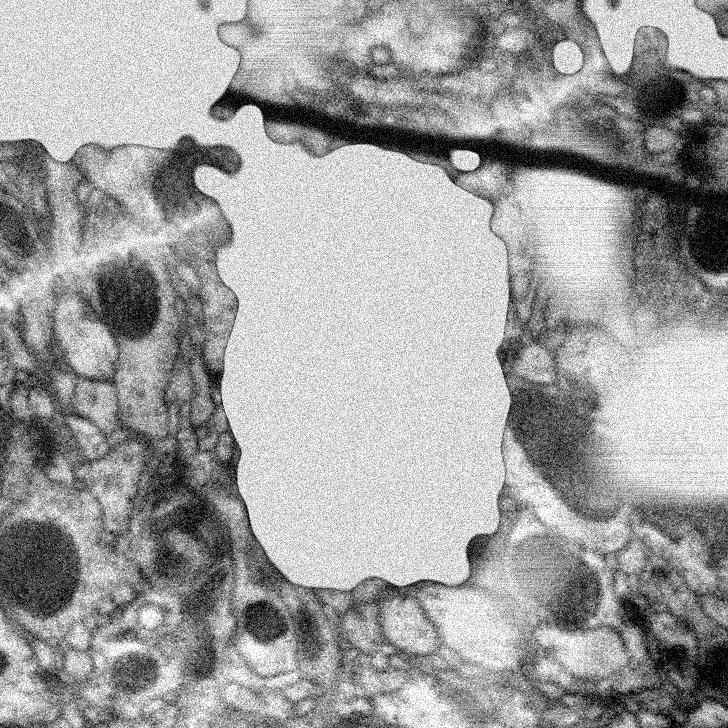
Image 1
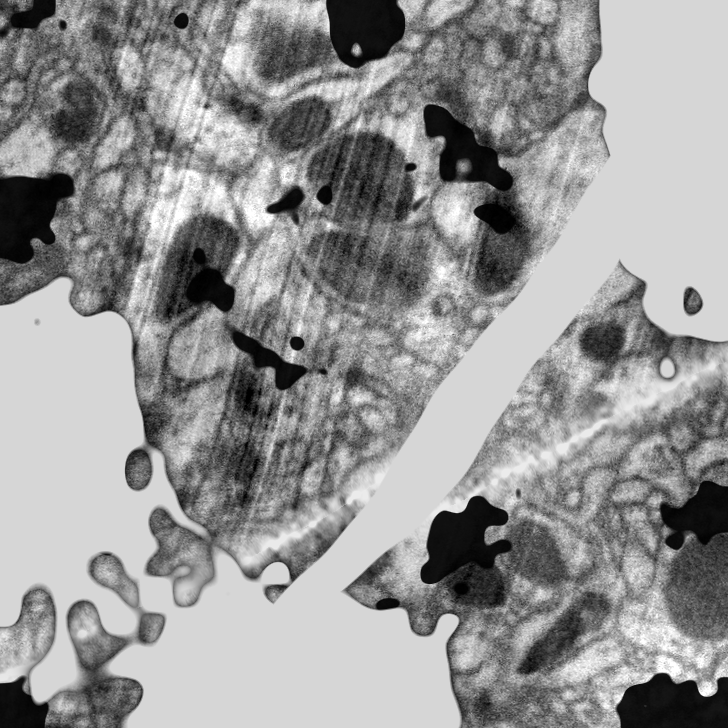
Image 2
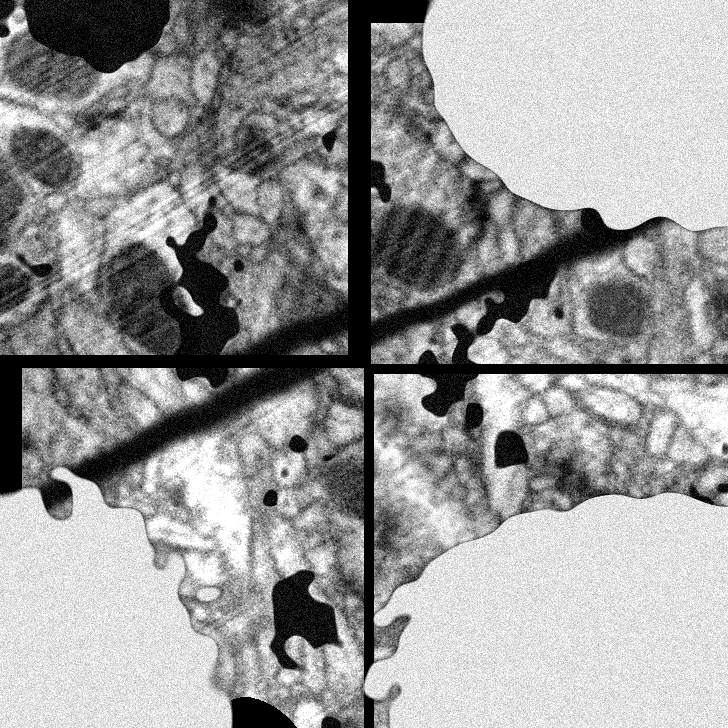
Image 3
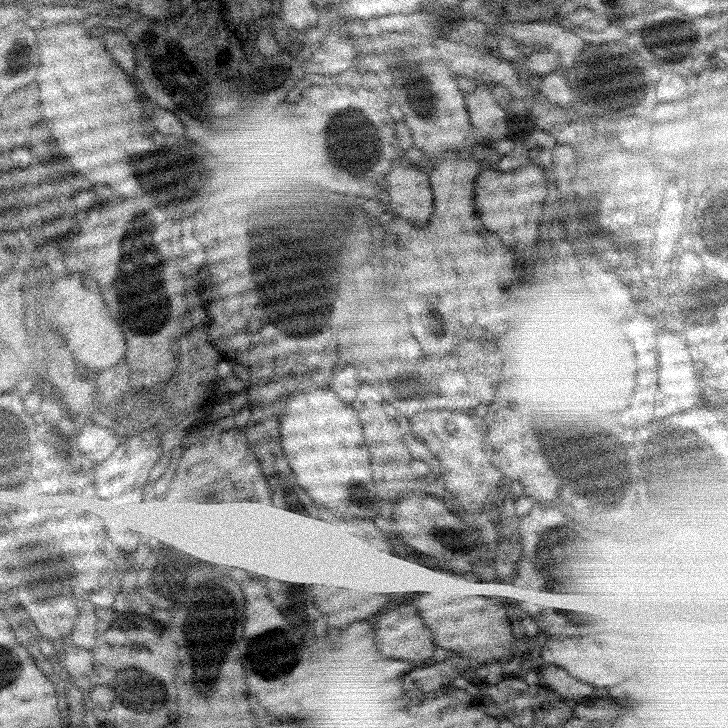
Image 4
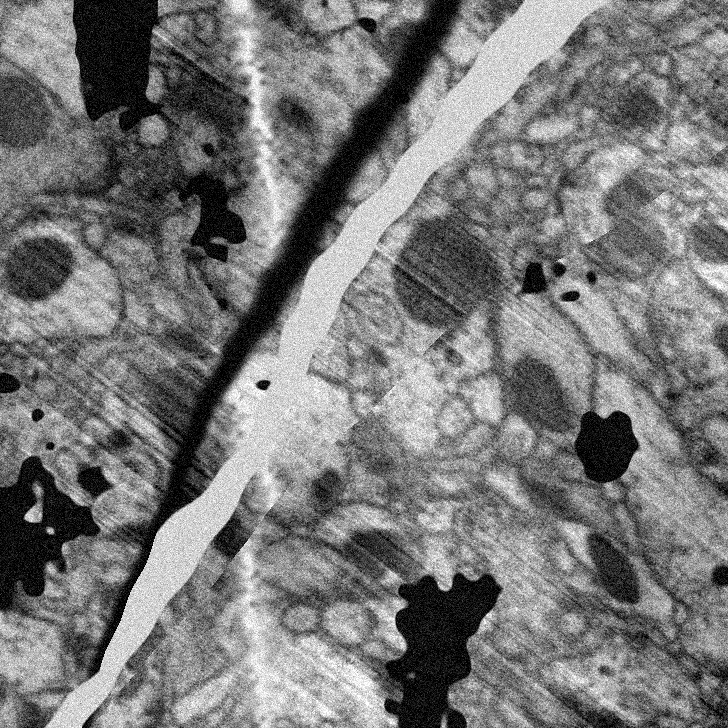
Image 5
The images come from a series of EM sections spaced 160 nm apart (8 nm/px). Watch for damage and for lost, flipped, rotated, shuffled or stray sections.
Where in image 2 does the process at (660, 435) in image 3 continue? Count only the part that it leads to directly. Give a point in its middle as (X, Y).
(407, 4)

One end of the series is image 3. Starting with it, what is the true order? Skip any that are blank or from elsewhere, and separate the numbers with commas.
3, 2, 1, 4, 5

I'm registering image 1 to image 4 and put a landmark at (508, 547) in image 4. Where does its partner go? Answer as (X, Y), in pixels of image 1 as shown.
(497, 546)

